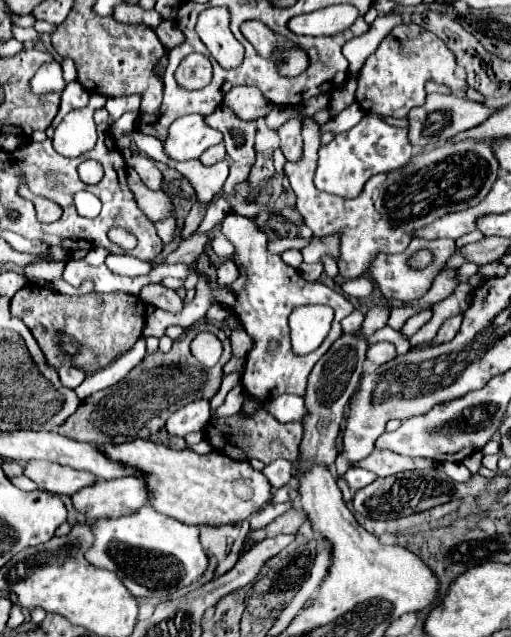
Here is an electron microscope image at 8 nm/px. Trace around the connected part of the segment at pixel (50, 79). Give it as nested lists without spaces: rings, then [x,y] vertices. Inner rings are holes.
[[[42,64],[42,68],[38,68],[36,76],[30,82],[32,90],[36,94],[48,94],[48,92],[62,92],[66,82],[62,78],[62,68],[60,64]]]

